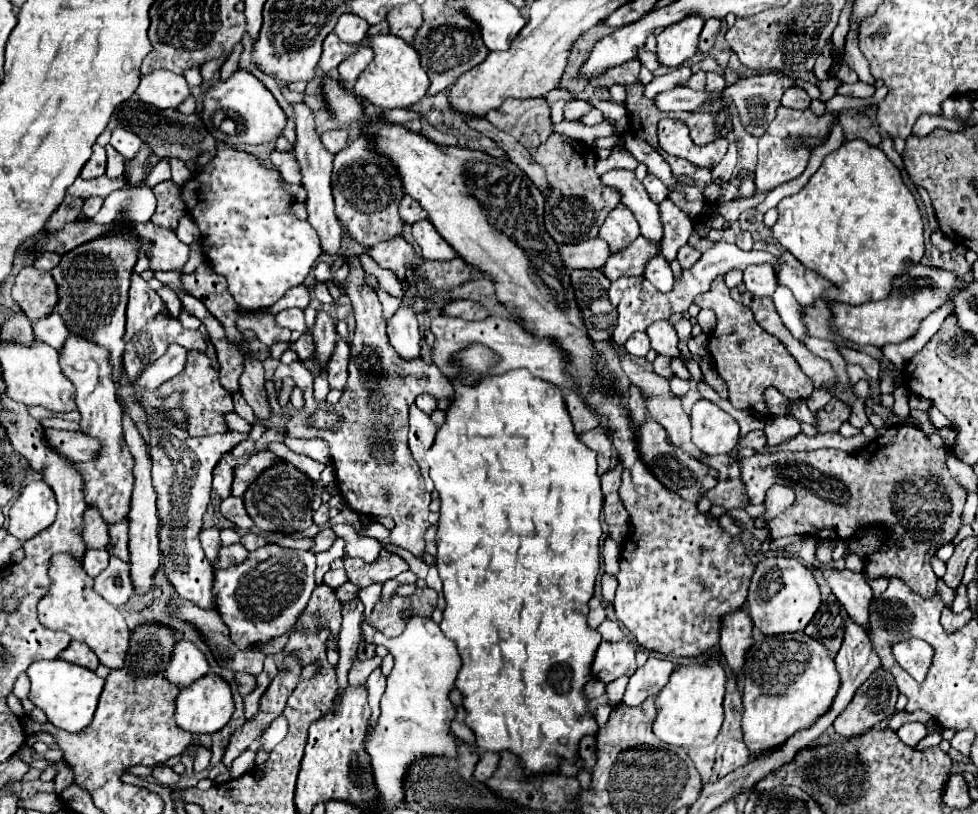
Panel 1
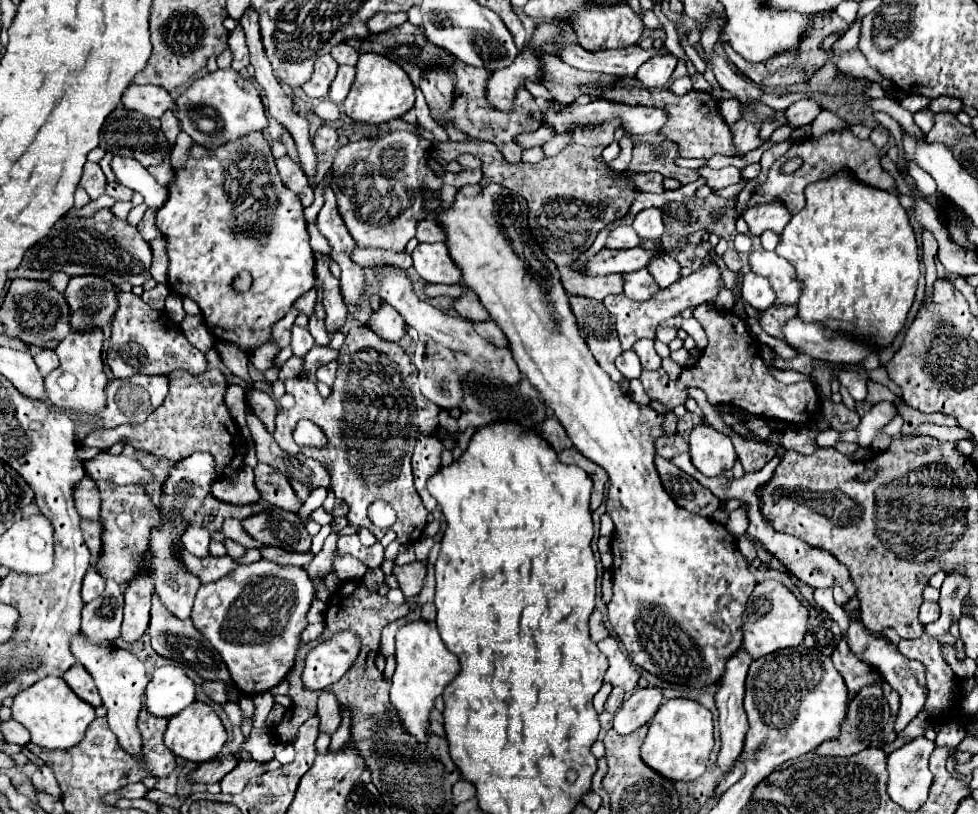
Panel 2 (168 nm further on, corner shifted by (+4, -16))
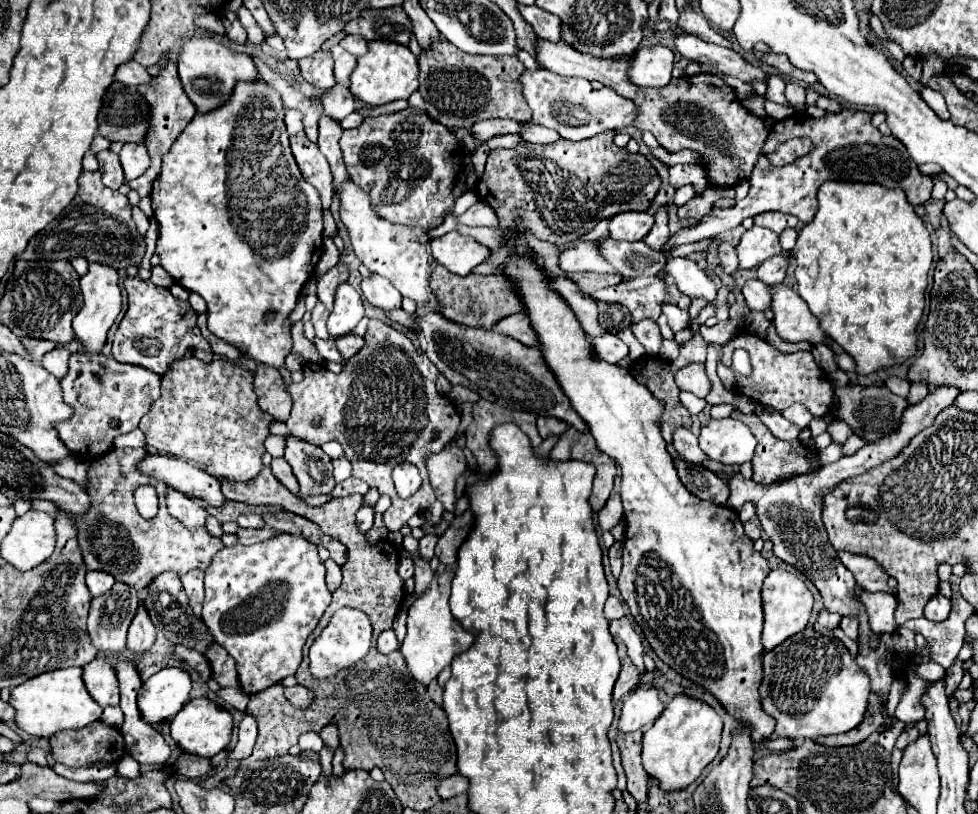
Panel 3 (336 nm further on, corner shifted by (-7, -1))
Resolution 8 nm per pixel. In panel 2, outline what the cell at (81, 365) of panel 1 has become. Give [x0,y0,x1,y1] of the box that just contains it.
[45,328,107,414]

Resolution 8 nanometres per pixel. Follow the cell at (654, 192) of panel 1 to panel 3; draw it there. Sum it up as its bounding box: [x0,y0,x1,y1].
[644,205,670,251]

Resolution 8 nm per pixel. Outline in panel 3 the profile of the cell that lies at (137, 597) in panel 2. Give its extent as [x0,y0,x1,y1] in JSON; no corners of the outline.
[126,603,156,651]

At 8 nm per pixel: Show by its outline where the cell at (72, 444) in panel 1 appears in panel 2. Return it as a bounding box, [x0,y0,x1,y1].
[85,452,153,486]

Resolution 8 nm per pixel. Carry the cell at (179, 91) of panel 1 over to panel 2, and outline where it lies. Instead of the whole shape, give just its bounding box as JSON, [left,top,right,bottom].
[121,84,175,118]

